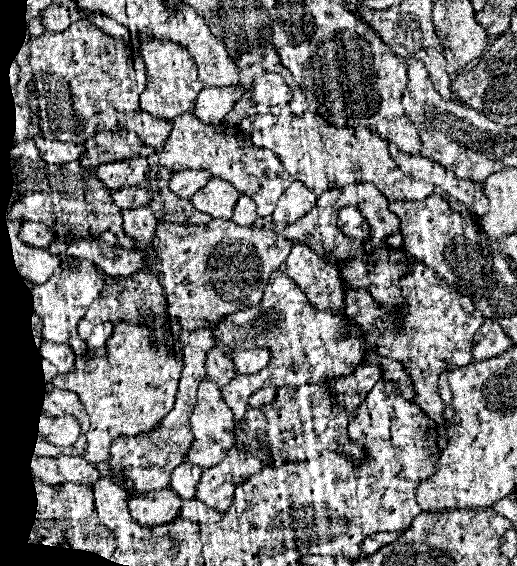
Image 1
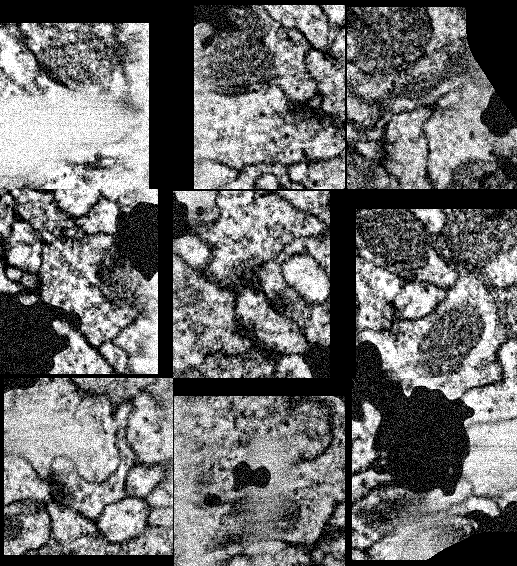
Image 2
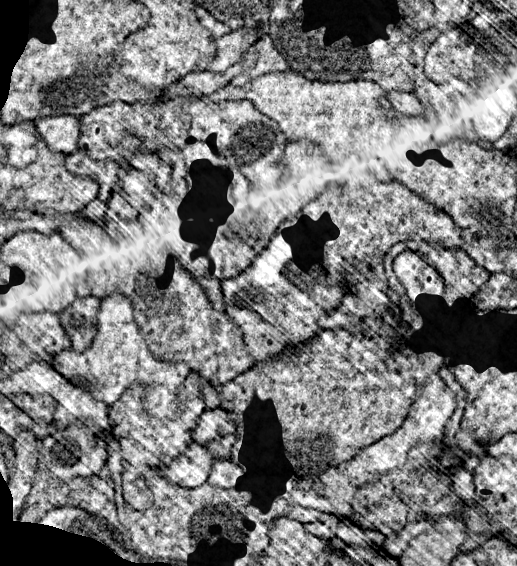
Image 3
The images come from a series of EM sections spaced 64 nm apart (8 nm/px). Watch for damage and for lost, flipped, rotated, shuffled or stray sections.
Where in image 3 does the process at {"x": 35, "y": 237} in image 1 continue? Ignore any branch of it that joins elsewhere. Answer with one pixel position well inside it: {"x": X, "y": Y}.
{"x": 180, "y": 325}

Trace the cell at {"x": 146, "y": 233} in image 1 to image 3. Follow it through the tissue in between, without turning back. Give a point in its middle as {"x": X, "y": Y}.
{"x": 119, "y": 208}

